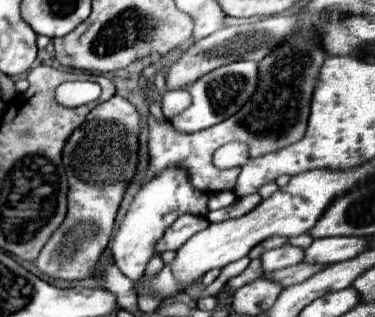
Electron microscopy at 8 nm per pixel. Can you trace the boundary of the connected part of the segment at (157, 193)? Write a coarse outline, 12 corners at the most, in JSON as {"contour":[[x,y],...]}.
{"contour":[[168,166],[130,204],[112,252],[144,276],[158,238],[182,214],[206,216],[208,195]]}

